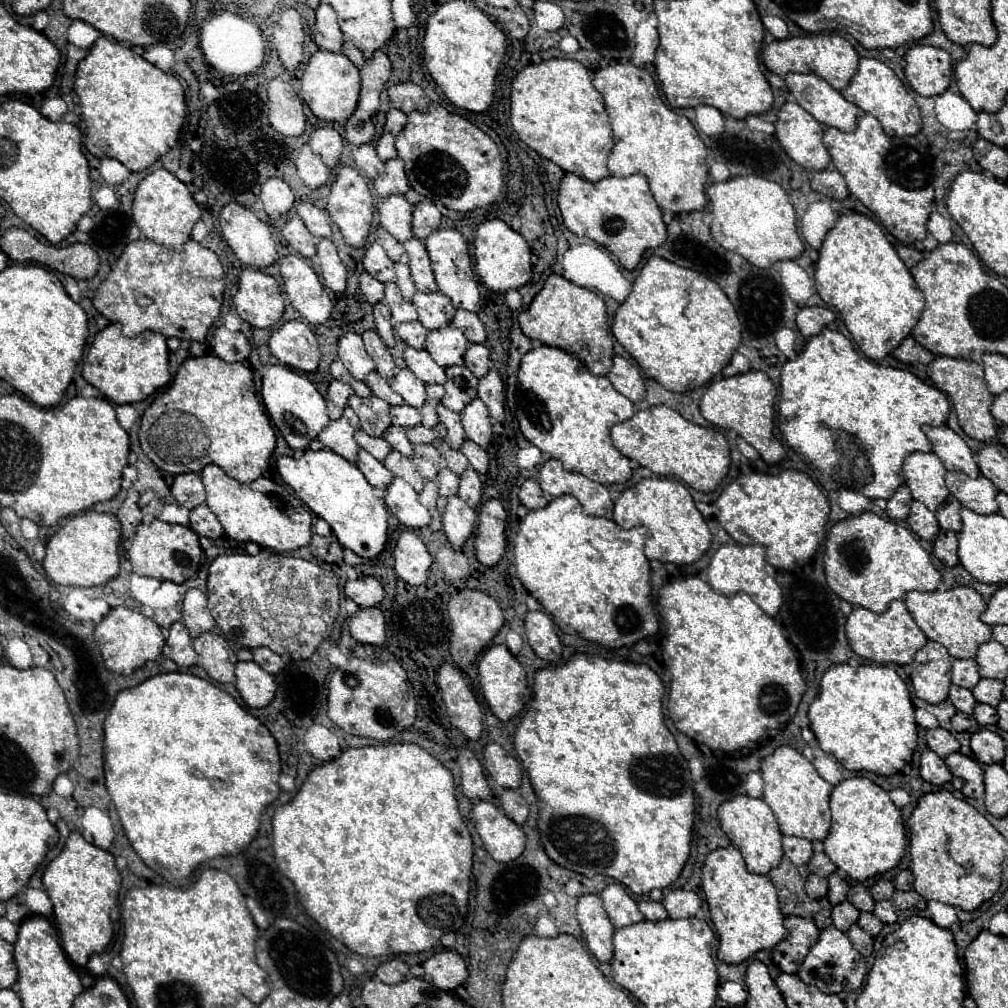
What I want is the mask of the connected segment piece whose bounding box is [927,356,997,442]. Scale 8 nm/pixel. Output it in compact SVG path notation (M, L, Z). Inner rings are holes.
M937 356L929 366L927 366L927 376L931 378L931 382L949 396L949 400L953 402L953 408L957 412L957 420L959 426L963 428L963 432L979 442L989 442L991 438L995 438L997 434L997 424L995 418L991 416L989 408L993 404L993 394L989 392L985 378L983 378L983 366L975 364L975 362L967 362L967 360L957 360L957 358L949 358L949 356Z

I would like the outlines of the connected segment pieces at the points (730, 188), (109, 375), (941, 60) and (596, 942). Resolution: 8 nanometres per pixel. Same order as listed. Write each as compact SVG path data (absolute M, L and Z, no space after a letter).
M737 176L711 184L707 194L713 214L711 238L725 250L741 254L757 268L771 268L775 262L795 260L803 254L805 246L797 234L795 210L777 182L761 176Z
M109 324L95 336L81 366L83 378L115 404L133 404L147 400L155 390L167 386L171 380L165 336L143 332L135 338L127 338L121 334L121 324Z
M914 45L905 54L907 84L921 96L937 96L949 88L953 64L945 50L935 46Z
M585 894L577 902L577 920L583 930L589 952L599 962L611 962L613 958L613 924L603 908L603 902L595 894Z

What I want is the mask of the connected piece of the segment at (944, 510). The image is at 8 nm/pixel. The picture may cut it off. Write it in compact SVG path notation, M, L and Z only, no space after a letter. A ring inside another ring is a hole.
M949 496L949 498L945 500L945 504L939 506L937 512L935 512L939 526L941 526L943 530L961 532L961 526L963 526L963 524L961 524L961 516L959 516L959 512L961 512L961 504L959 504L959 500L953 498L953 496Z

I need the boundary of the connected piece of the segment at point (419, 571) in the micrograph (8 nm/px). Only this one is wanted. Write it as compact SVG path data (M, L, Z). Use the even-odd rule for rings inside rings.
M405 530L399 536L397 546L393 550L393 558L397 576L407 584L419 586L427 580L427 570L431 568L431 556L413 530Z

